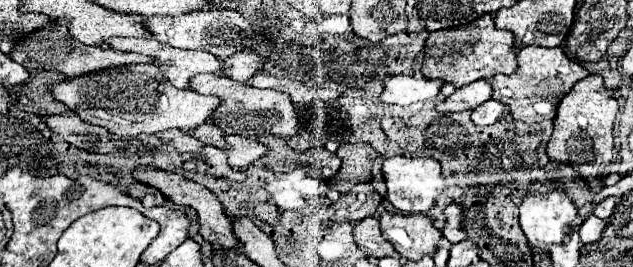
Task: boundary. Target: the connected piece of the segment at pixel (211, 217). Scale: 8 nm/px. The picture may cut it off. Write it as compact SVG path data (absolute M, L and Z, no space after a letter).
M135 168L133 172L133 178L139 180L141 184L147 184L147 186L153 186L157 188L165 198L169 198L173 204L179 204L179 206L189 206L197 212L197 222L199 222L199 234L209 240L213 246L239 246L239 240L233 236L233 230L231 230L231 222L221 206L221 202L215 198L213 192L209 192L205 186L197 184L197 182L191 182L191 180L185 180L183 176L179 174L171 174L171 172L165 172L165 170L155 170L155 168Z

